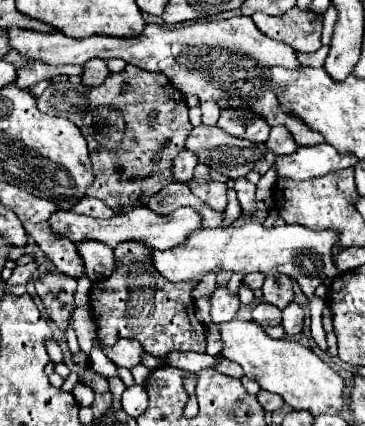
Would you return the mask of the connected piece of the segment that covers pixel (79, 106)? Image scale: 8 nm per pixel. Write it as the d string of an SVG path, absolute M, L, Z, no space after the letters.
M129 63L121 73L109 73L103 85L99 87L85 87L81 83L73 85L69 81L51 83L49 91L37 97L37 107L43 113L71 119L81 129L89 145L95 175L95 181L87 191L91 197L97 197L105 205L115 209L115 213L127 213L135 207L145 207L151 195L159 193L165 185L173 181L171 161L179 151L183 151L185 139L193 129L187 117L187 103L183 95L169 83L169 79L163 73L149 73Z

